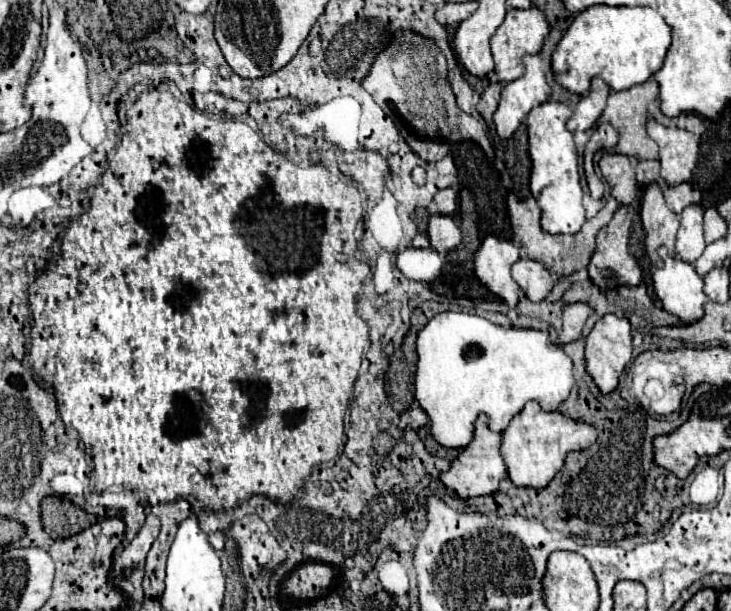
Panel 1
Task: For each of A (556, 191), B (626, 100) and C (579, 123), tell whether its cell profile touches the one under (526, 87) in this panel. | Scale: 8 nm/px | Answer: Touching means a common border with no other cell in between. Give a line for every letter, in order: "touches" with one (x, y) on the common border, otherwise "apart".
A: touches (535, 107)
B: apart
C: apart

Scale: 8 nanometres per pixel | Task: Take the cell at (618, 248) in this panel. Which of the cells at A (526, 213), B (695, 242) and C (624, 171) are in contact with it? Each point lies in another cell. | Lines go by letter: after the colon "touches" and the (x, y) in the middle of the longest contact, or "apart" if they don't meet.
A: touches (597, 235)
B: apart
C: touches (627, 204)

